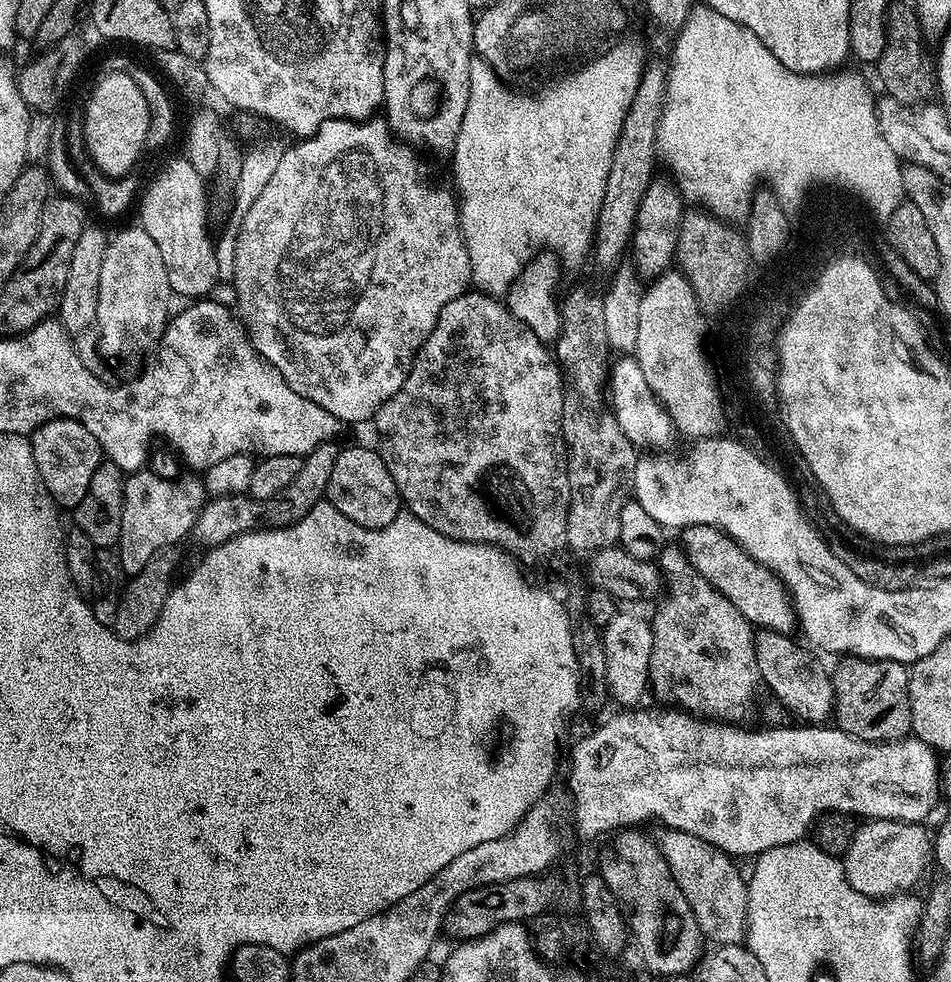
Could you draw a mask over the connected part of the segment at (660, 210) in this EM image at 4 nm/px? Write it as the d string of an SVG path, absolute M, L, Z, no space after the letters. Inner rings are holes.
M653 178L648 183L636 211L636 222L632 226L630 243L630 260L641 277L655 278L673 267L679 228L682 226L685 213L686 201L671 179Z

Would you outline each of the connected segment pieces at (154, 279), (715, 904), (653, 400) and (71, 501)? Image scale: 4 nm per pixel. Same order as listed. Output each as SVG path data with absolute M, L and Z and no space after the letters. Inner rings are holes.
M139 226L133 228L124 228L117 236L113 235L109 239L106 246L106 258L102 258L102 274L98 278L98 326L100 327L100 355L107 367L117 368L120 372L128 372L124 374L139 373L146 357L155 348L156 343L160 341L160 336L164 332L164 328L168 325L170 319L170 311L168 307L171 306L172 300L174 301L174 293L170 282L166 278L166 262L162 262L162 254L158 251L158 246L154 246L154 238L150 238L150 234L146 234L146 230Z
M667 826L659 830L656 834L659 850L689 903L705 941L713 940L711 943L716 946L741 943L748 930L748 885L745 873L736 869L737 861L696 835Z
M624 354L619 357L620 360L611 365L610 375L606 381L606 392L610 397L610 407L612 412L616 415L618 426L622 426L622 432L626 434L626 438L630 438L630 442L636 445L640 450L654 450L650 448L662 448L658 450L668 450L675 440L678 440L678 433L675 425L672 424L670 414L667 413L663 405L660 404L659 398L656 396L654 390L650 388L646 377L642 374L642 367L636 360L635 355Z
M51 420L31 433L30 439L40 481L46 486L50 498L61 509L75 510L90 486L90 478L94 478L94 470L98 470L102 462L98 438L77 420Z

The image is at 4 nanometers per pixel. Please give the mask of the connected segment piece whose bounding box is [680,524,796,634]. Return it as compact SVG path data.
M689 524L681 532L682 541L680 546L687 555L687 560L696 569L698 574L704 578L715 589L718 589L724 597L728 598L734 606L738 607L738 612L753 624L753 627L774 632L790 634L795 631L795 612L791 606L791 599L787 594L783 581L779 580L769 568L763 567L752 556L746 554L728 535L719 528L712 526L702 526L701 524Z

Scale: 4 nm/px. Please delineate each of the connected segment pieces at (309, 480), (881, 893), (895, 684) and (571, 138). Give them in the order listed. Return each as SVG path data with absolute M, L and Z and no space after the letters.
M329 442L318 446L313 452L309 452L303 457L304 465L302 470L298 470L294 482L290 482L290 486L286 486L286 490L282 490L282 494L278 494L274 498L266 498L265 500L256 500L253 496L214 496L205 503L204 509L198 514L198 522L192 527L192 536L198 543L204 544L205 549L217 548L223 544L228 544L234 538L238 538L247 532L261 532L267 528L285 528L294 522L298 522L307 512L311 510L319 500L325 499L328 487L330 486L330 473L334 471L334 462L338 462L338 454L341 445L336 442Z
M868 820L856 829L851 846L842 857L844 873L858 890L872 900L886 900L913 891L912 888L930 868L934 856L934 840L923 823L903 824L900 820Z
M848 656L831 669L835 727L859 740L903 740L912 731L908 668L893 660L863 660Z
M621 42L613 43L612 49L610 49L610 51L608 51L606 54L602 54L601 56L589 59L587 63L585 63L588 64L585 66L585 68L580 68L577 70L577 72L572 72L569 74L569 76L564 76L561 78L561 80L556 80L553 82L553 84L548 84L545 86L545 88L540 88L537 90L537 92L532 93L511 92L511 90L508 89L506 85L504 85L507 83L501 82L498 79L496 72L493 71L492 68L489 68L483 60L479 58L473 59L472 65L470 66L470 98L466 102L466 112L464 114L464 117L462 118L460 129L458 130L456 145L452 147L450 159L452 159L452 176L454 179L456 179L456 184L454 183L454 191L458 197L458 207L460 210L460 233L464 236L464 241L466 242L466 254L470 254L470 270L472 271L471 283L475 285L475 287L479 289L479 291L486 292L488 293L488 295L497 298L503 297L505 293L507 293L508 289L516 283L516 279L519 278L520 273L524 271L525 264L527 264L529 260L533 259L533 257L537 255L538 250L551 250L558 257L561 265L563 265L565 269L576 268L580 263L583 262L587 254L589 257L590 249L593 247L594 239L596 237L596 224L598 222L600 207L602 206L602 202L604 201L606 178L610 174L612 155L614 154L614 150L616 149L616 143L618 142L618 138L620 137L620 131L622 130L622 126L624 125L624 119L626 118L626 114L630 110L632 99L634 98L634 94L638 90L640 80L644 77L644 70L646 67L646 61L644 61L644 52L639 48L638 45L620 43Z

